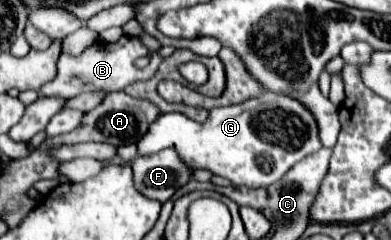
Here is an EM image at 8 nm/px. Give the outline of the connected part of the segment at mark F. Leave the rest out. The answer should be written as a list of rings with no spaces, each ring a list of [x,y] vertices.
[[[164,149],[148,157],[138,157],[132,163],[132,171],[136,189],[160,203],[168,201],[176,189],[186,185],[194,175],[194,167],[184,163],[184,159],[180,159],[180,155],[176,155],[172,149]]]

